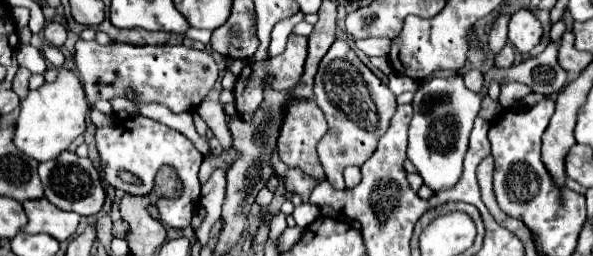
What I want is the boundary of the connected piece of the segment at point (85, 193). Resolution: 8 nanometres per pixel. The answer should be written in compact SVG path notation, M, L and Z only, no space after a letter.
M61 152L57 158L41 162L39 164L39 176L45 188L45 198L59 206L61 210L71 210L81 216L93 216L101 212L105 204L105 190L99 178L99 172L95 170L93 162L89 158L79 158L73 152Z

